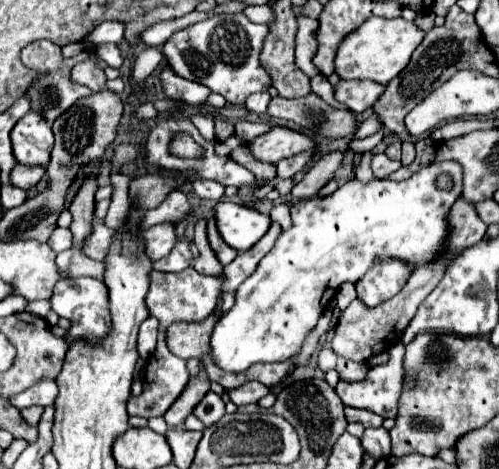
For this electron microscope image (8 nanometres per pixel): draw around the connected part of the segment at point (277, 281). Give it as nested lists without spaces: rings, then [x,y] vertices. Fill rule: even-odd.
[[[444,161],[420,169],[406,181],[374,179],[372,183],[362,185],[358,179],[352,179],[326,199],[312,197],[308,201],[296,201],[290,207],[294,227],[282,231],[272,251],[258,263],[256,271],[236,289],[234,307],[224,313],[224,317],[216,323],[214,333],[210,337],[212,361],[222,371],[244,373],[256,363],[282,363],[292,359],[302,349],[302,343],[304,339],[308,339],[310,331],[314,331],[322,311],[326,311],[326,307],[334,299],[336,289],[344,281],[356,283],[358,279],[362,279],[374,257],[400,257],[412,267],[436,259],[446,239],[446,215],[452,203],[460,197],[460,193],[462,169],[454,161]],[[440,175],[450,175],[450,179],[454,181],[452,189],[436,187],[436,179]]]

